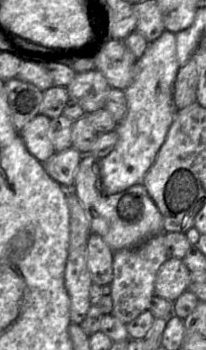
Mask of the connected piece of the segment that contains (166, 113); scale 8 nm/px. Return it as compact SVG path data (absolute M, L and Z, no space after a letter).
M165 30L157 40L149 44L143 56L138 59L134 80L124 90L128 102L128 113L116 128L118 142L109 155L99 160L103 187L108 194L119 193L133 185L142 184L144 176L155 162L176 114L173 103L173 86L179 69L176 35Z

